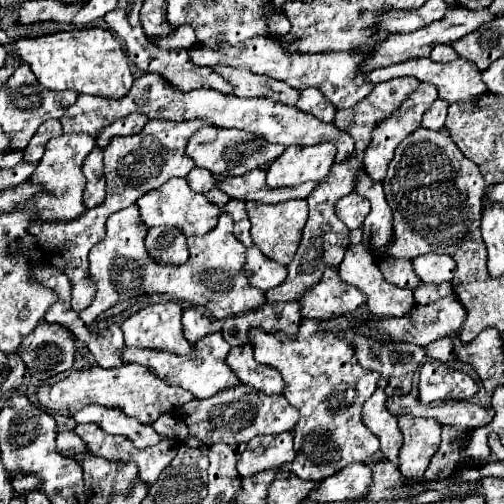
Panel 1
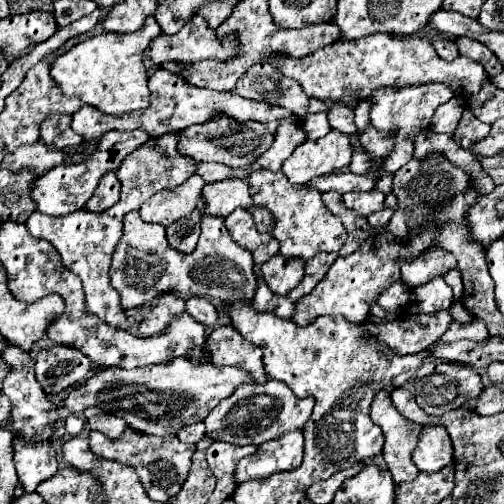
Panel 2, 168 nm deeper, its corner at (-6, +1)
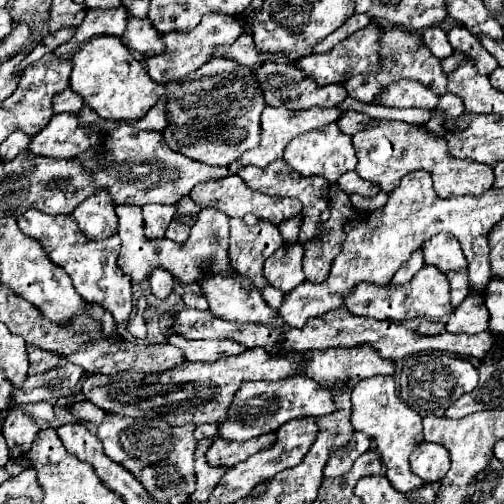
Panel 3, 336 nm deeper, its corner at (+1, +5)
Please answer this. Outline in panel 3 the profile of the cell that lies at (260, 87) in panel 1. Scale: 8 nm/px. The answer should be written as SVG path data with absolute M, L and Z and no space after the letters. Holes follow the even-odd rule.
M265 62L257 72L257 82L263 88L265 94L265 102L269 106L285 106L291 110L307 110L311 106L319 106L319 108L329 108L329 106L337 106L347 98L347 90L339 84L329 84L329 86L319 86L315 80L311 80L309 76L305 76L305 72L299 72L299 68L291 66L291 64L275 64L275 62Z

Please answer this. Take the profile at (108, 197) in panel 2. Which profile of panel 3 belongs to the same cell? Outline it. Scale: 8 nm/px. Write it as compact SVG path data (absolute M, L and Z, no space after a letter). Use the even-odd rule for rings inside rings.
M99 192L97 196L91 196L91 200L85 200L85 204L81 204L77 212L73 212L73 218L89 240L103 240L119 232L115 206L109 204L109 196L105 196L105 192Z

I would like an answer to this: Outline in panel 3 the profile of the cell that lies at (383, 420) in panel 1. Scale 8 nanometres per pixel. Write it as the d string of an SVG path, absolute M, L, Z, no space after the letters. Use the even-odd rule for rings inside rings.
M371 376L357 382L357 386L351 392L351 418L349 420L355 430L369 434L377 442L377 452L381 454L385 470L387 470L385 476L391 480L391 484L399 492L409 494L425 486L425 480L415 476L409 466L409 456L413 448L419 442L423 442L421 416L397 398L393 376Z

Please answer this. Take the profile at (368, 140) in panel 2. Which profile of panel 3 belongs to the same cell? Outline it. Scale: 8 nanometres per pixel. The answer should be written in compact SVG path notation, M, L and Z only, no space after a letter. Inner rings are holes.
M383 120L381 124L369 124L369 128L365 128L361 134L352 136L352 143L358 158L357 174L361 174L365 180L377 182L383 192L391 192L393 188L397 188L401 178L415 170L427 170L433 176L435 192L441 198L483 194L495 182L493 168L485 168L485 164L449 158L445 152L445 140L429 136L423 126Z

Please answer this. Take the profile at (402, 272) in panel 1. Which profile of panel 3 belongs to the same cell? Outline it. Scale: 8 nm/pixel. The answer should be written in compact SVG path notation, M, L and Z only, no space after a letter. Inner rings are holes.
M445 234L433 236L433 240L423 244L423 254L425 254L425 262L437 266L443 274L451 270L467 268L461 244L455 236L445 236Z

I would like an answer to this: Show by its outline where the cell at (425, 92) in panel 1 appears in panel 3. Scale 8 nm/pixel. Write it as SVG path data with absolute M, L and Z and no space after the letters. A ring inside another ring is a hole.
M395 26L383 28L379 58L381 58L381 68L377 72L371 72L365 76L353 76L353 80L349 80L345 84L351 98L361 100L361 102L373 102L375 94L381 92L381 88L389 86L391 82L403 80L403 78L405 80L421 80L421 84L425 84L439 96L447 92L447 74L441 68L441 60L431 54L431 50L421 40L421 34L403 30L403 28L395 28Z

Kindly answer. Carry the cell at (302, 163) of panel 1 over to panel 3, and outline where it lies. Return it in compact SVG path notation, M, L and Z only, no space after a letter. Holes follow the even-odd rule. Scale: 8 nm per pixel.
M327 124L325 128L297 136L285 148L285 160L299 174L303 174L303 176L315 176L315 174L325 176L329 182L337 182L337 178L343 172L355 170L355 166L357 166L357 156L355 156L355 148L351 144L351 136L343 134L337 124Z

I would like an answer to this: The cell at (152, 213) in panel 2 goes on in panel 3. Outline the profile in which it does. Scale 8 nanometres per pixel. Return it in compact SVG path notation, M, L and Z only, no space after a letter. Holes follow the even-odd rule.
M161 204L143 206L145 238L149 238L149 240L165 238L165 230L171 224L173 216L175 216L175 206L161 206Z

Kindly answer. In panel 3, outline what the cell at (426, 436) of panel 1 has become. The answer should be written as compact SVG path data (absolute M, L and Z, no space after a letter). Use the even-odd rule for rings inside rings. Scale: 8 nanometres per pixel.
M421 442L411 454L411 470L425 482L439 482L449 470L449 450L441 444Z

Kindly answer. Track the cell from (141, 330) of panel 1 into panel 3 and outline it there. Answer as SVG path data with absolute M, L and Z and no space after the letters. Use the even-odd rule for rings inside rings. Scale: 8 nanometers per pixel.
M153 268L151 276L149 276L149 286L157 298L167 298L173 290L173 284L175 284L173 274L165 272L163 268Z

